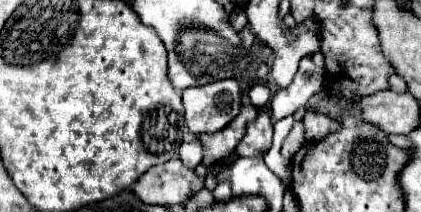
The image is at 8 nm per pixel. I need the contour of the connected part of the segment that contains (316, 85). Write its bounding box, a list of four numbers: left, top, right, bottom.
[271,54,325,122]

